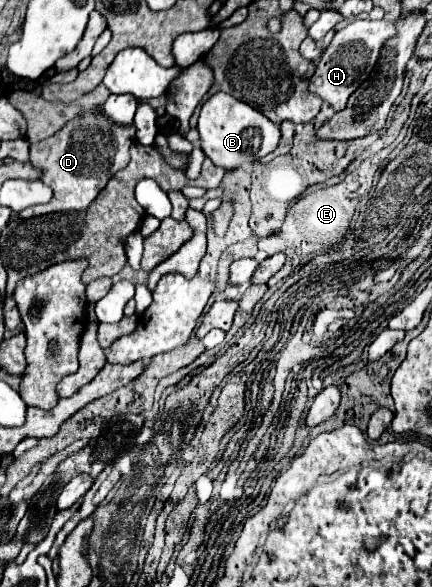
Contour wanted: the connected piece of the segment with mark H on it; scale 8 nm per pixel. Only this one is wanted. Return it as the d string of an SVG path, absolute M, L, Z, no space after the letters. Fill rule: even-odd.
M354 20L346 28L338 30L330 42L330 46L324 50L322 58L316 64L316 72L310 80L310 90L318 94L322 100L326 100L334 110L342 110L350 98L350 94L360 86L362 72L370 74L376 66L380 48L386 38L394 36L394 24L388 20Z

